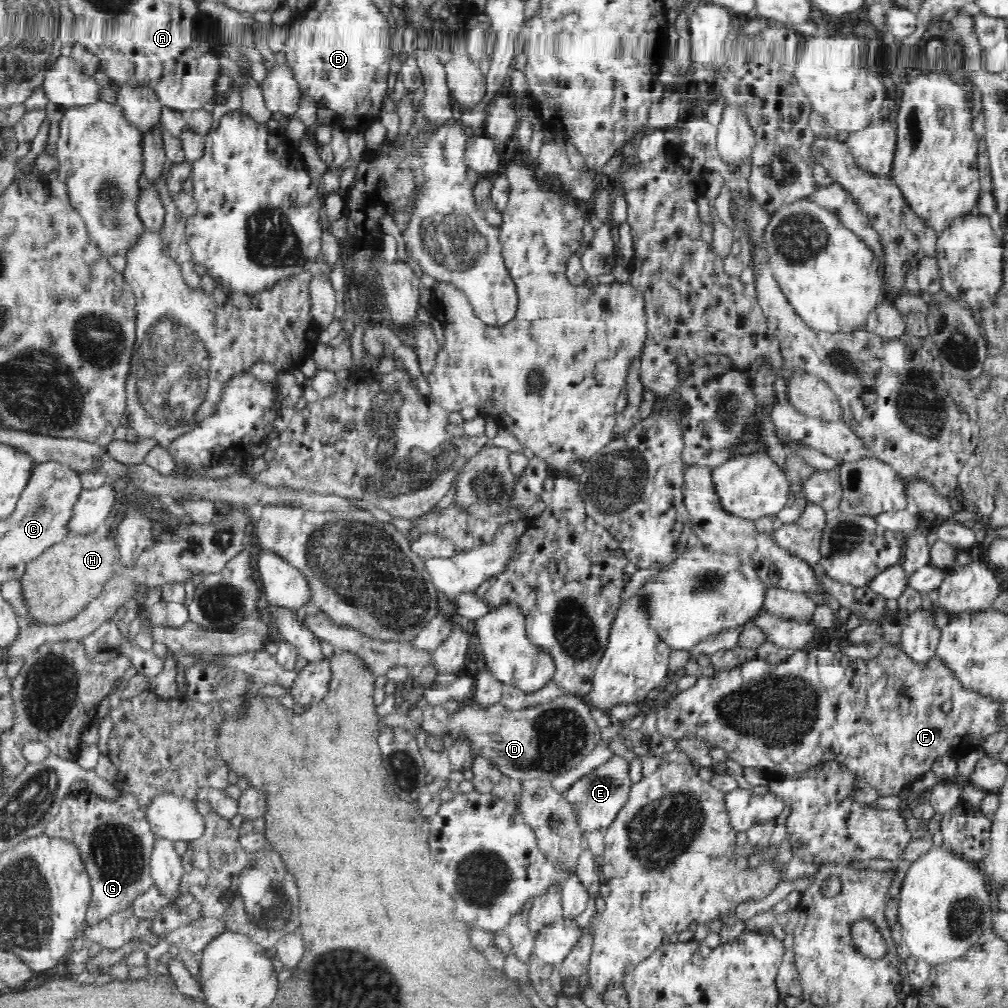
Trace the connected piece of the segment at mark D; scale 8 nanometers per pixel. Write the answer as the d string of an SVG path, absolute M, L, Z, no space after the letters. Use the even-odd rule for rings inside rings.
M564 694L552 702L542 702L517 711L511 711L501 702L491 705L481 705L476 700L469 700L460 704L456 711L448 711L443 706L425 706L421 712L423 720L416 731L427 736L444 737L450 734L453 740L464 739L468 741L473 757L479 756L490 763L492 768L512 780L542 779L551 781L568 772L576 763L579 763L601 741L600 728L596 725L590 714L590 705L573 695Z

